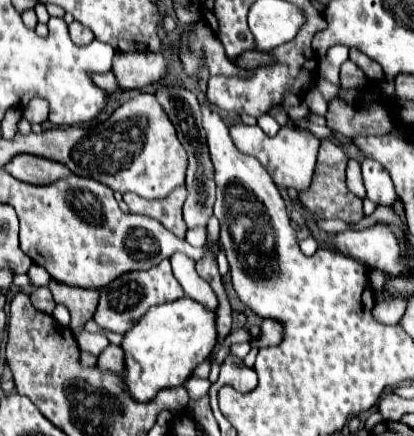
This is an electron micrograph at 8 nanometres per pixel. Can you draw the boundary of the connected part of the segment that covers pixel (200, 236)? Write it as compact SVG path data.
M198 227L189 229L186 232L185 240L195 247L202 247L206 242L207 229L206 227Z

